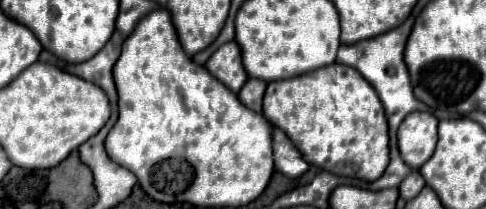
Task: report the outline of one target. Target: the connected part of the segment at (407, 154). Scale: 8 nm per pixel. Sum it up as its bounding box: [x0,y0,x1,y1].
[399,111,437,169]

